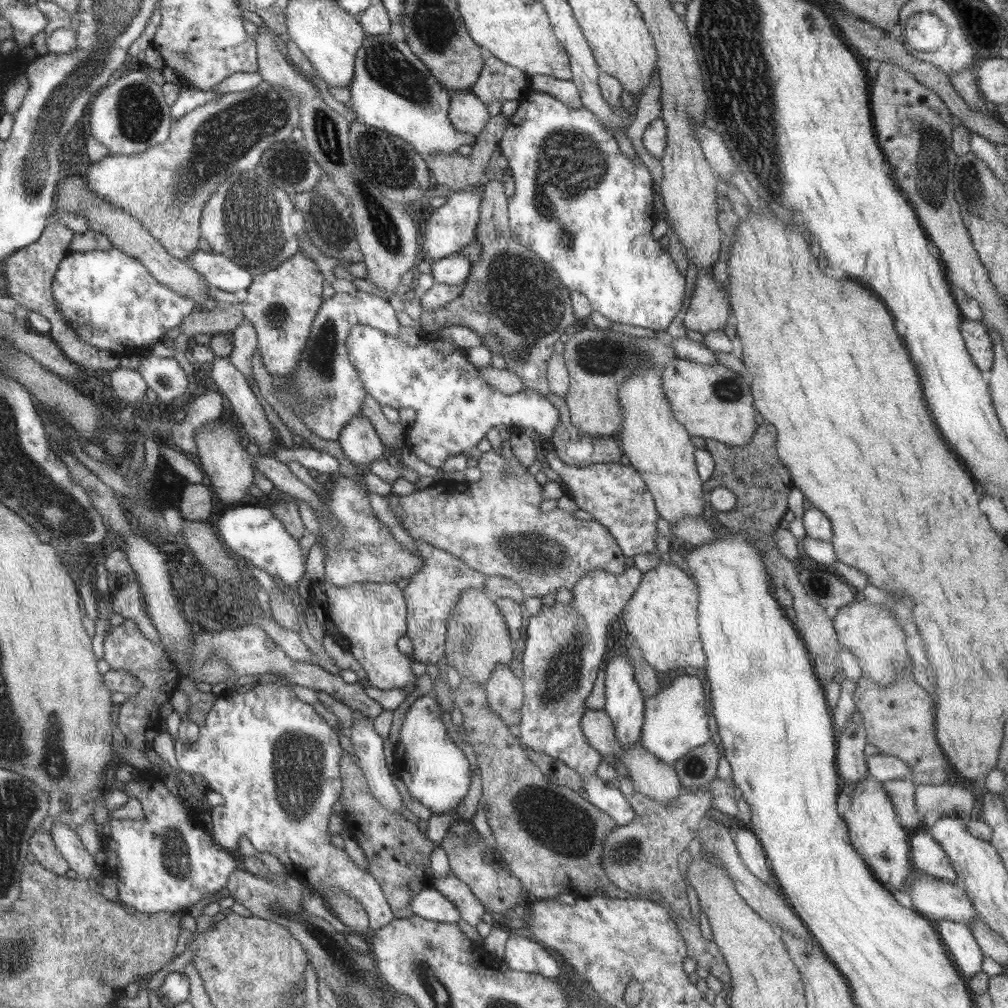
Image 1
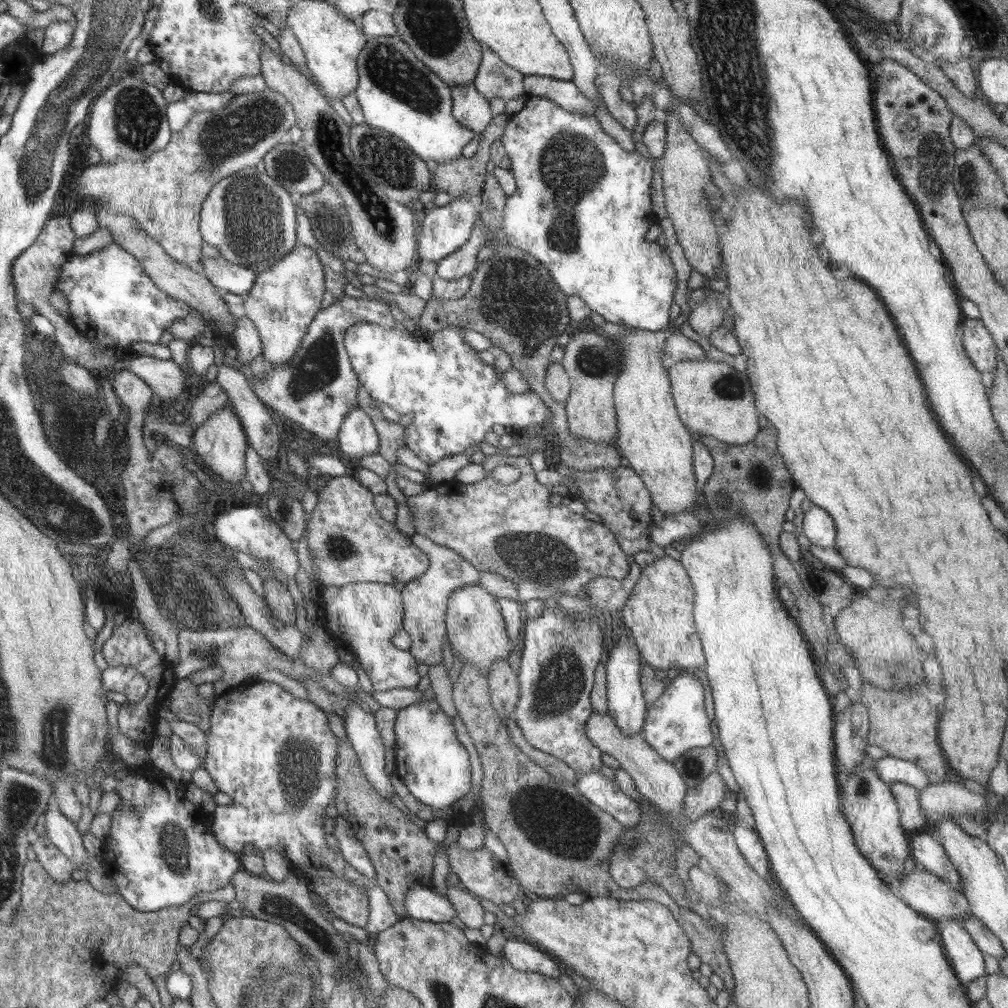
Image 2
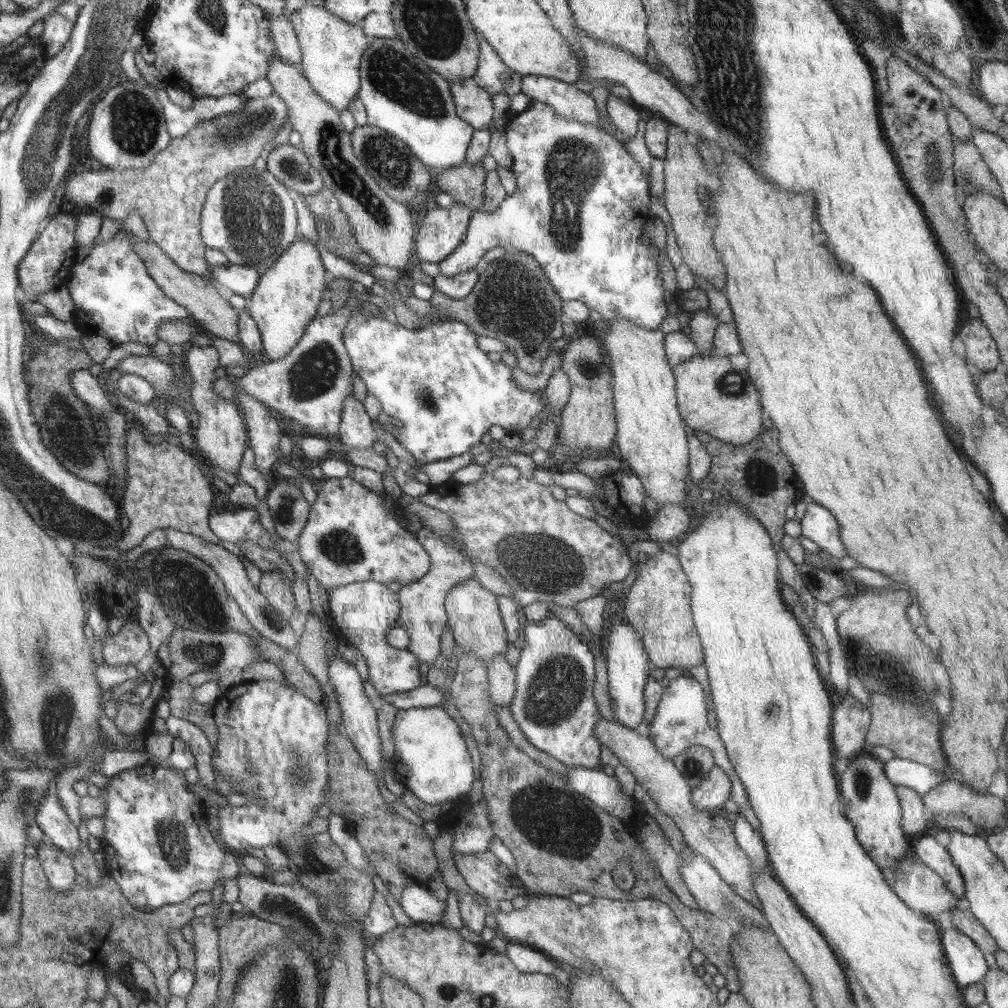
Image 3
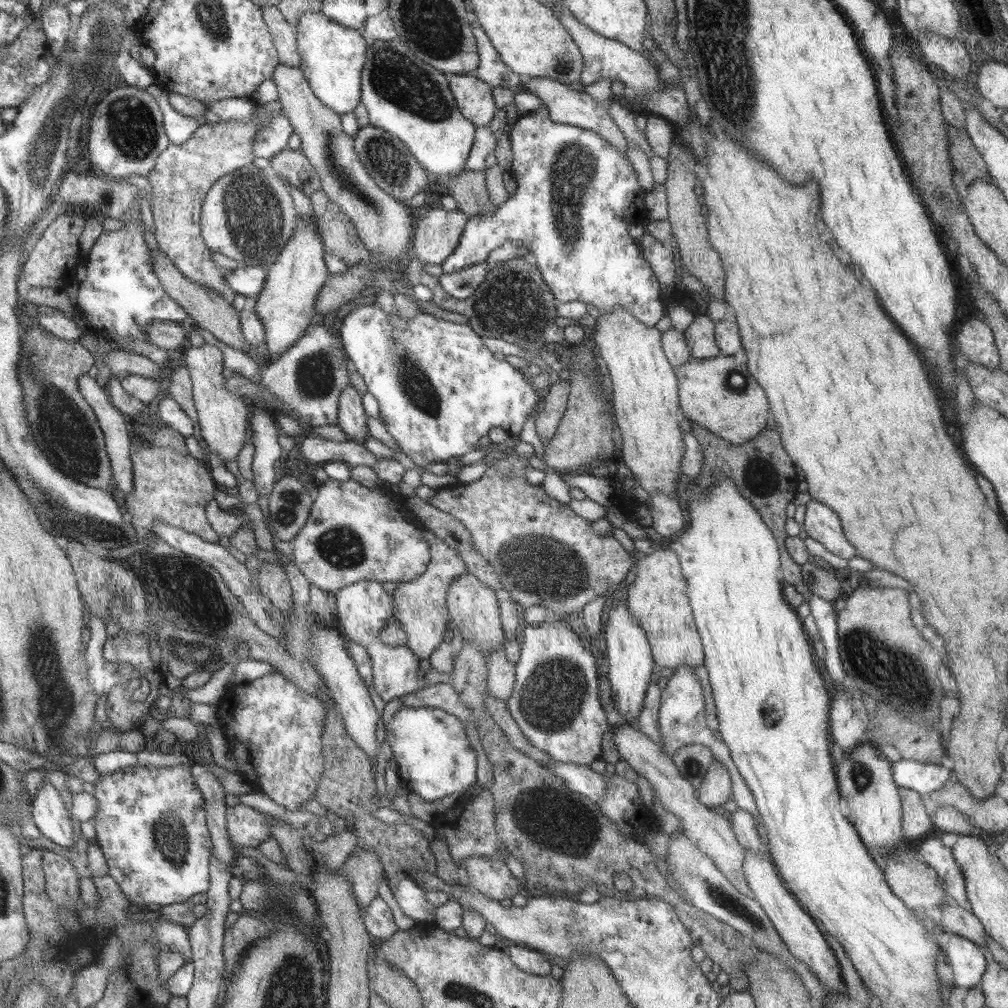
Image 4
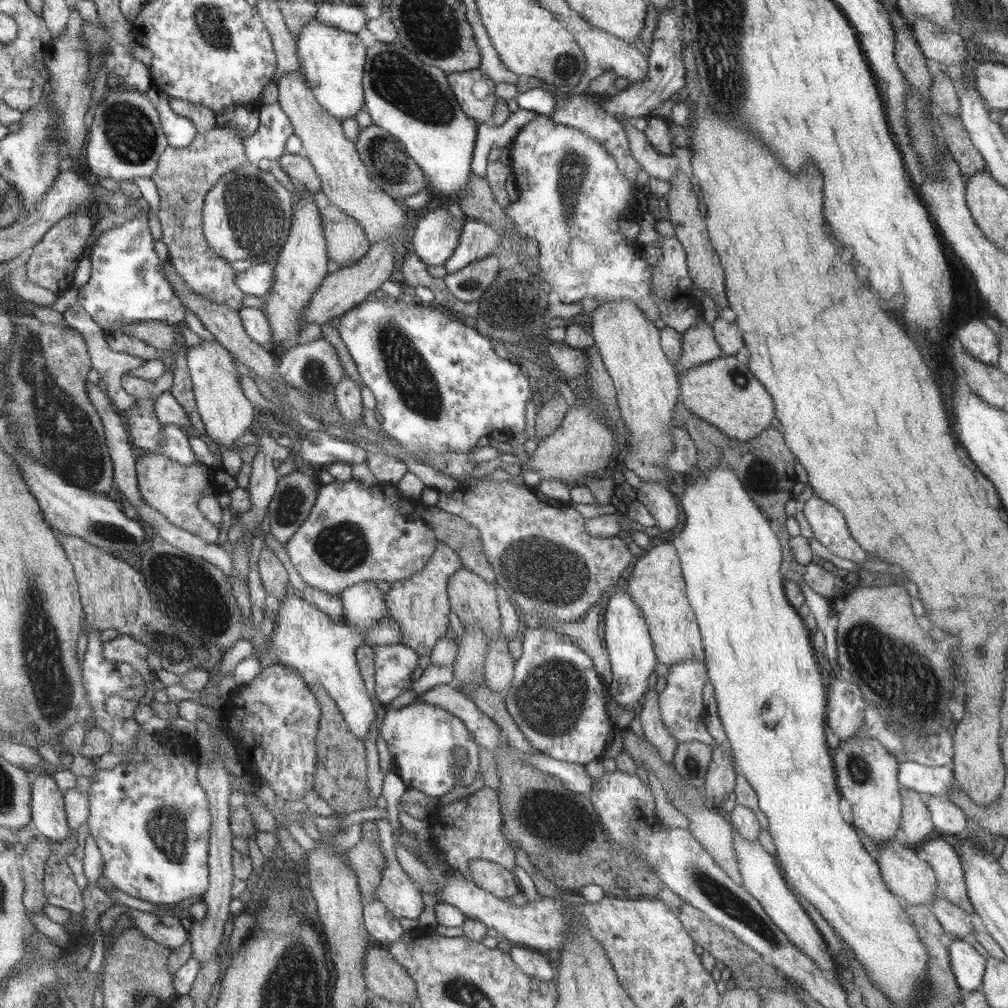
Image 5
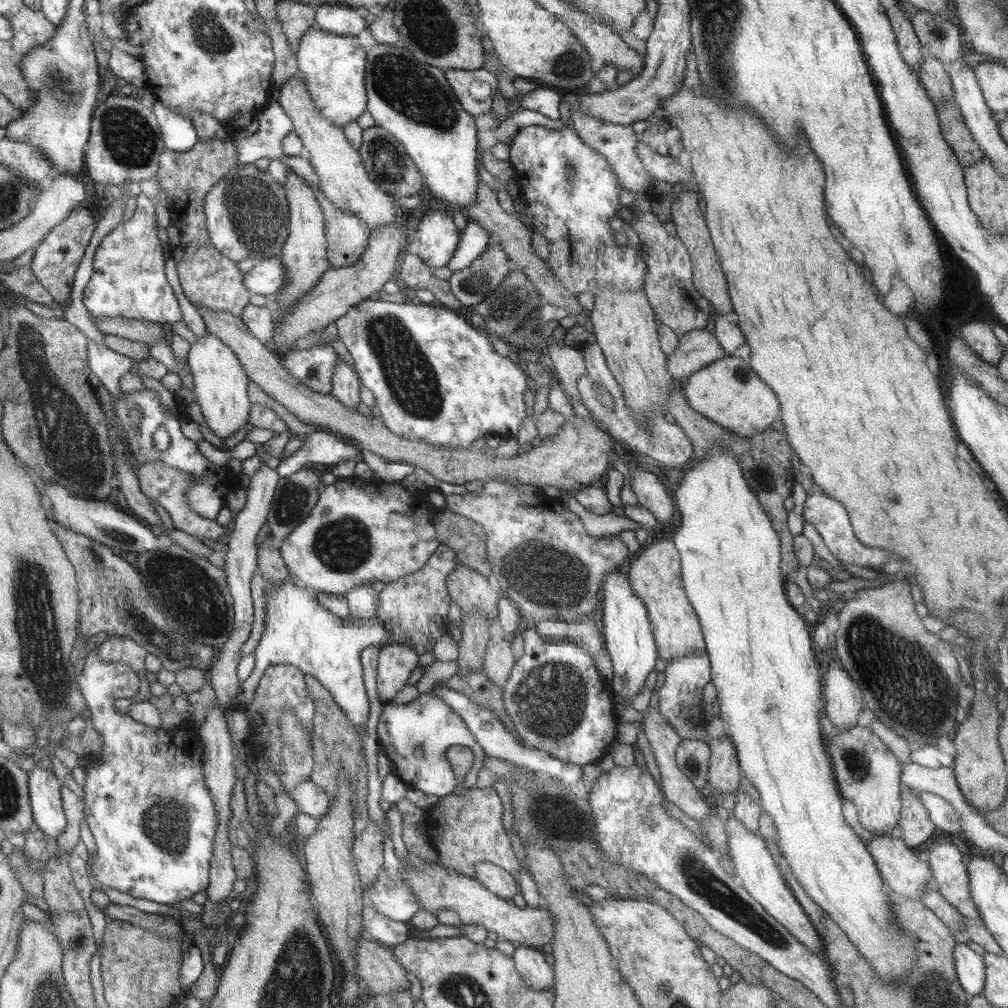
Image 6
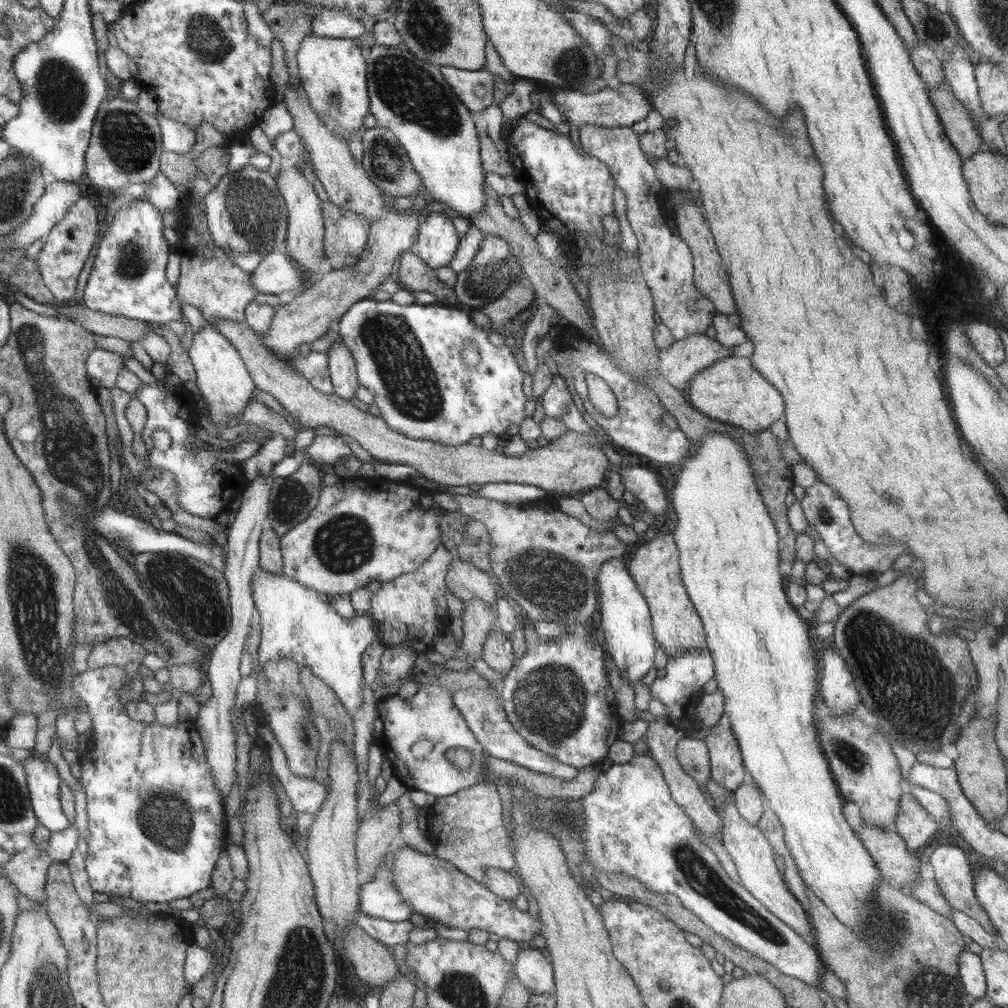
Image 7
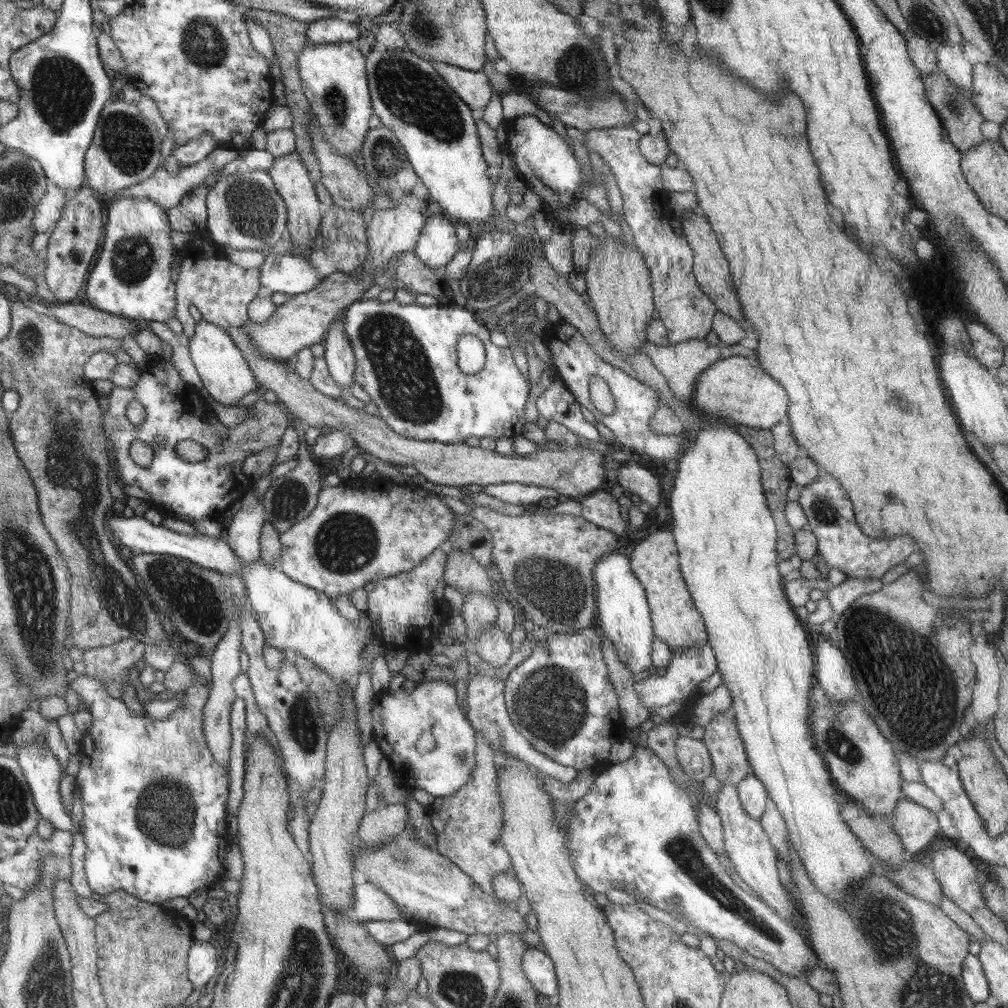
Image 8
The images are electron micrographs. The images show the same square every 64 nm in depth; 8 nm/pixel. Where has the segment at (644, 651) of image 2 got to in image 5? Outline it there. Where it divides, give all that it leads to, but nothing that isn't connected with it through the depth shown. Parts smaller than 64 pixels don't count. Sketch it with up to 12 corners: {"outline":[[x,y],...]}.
{"outline":[[673,544],[640,556],[627,593],[658,662],[706,659]]}

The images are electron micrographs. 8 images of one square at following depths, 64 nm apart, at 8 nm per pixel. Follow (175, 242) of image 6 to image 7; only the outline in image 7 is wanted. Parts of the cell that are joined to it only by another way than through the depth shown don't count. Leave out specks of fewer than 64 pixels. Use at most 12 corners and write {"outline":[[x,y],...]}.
{"outline":[[224,150],[163,152],[185,207],[175,252],[181,303],[240,321],[258,295],[197,209],[229,173]]}

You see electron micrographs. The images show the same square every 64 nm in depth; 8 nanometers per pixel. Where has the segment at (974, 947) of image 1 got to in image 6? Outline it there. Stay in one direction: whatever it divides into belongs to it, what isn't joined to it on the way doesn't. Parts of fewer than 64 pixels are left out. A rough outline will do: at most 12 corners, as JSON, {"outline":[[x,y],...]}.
{"outline":[[956,943],[956,975],[967,994],[985,986],[983,956]]}

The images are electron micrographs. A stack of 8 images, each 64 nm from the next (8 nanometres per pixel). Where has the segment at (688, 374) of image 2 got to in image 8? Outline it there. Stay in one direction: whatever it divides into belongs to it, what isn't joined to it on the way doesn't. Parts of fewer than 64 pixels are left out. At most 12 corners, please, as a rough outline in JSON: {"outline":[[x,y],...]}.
{"outline":[[756,358],[699,376],[693,400],[713,419],[769,429],[789,396]]}

